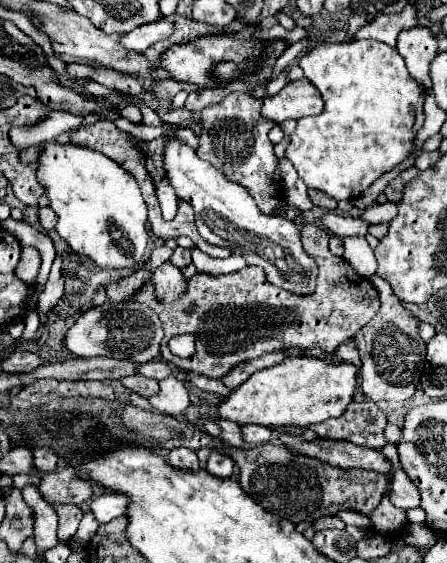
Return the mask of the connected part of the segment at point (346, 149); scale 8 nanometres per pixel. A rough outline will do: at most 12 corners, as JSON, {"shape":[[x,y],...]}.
{"shape":[[395,48],[299,60],[325,108],[287,158],[335,200],[415,148],[425,90]]}

